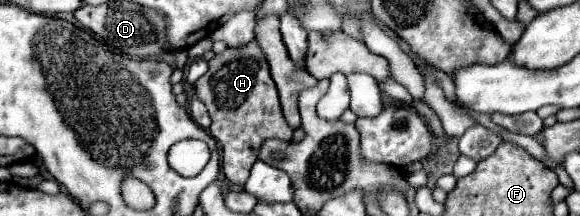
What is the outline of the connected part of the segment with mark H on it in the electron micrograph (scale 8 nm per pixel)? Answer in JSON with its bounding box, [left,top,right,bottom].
[193,40,293,186]

